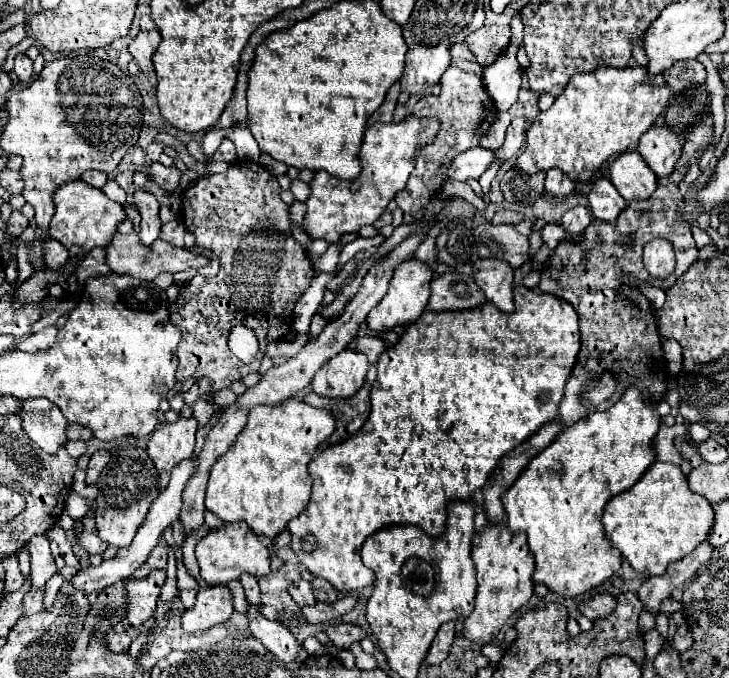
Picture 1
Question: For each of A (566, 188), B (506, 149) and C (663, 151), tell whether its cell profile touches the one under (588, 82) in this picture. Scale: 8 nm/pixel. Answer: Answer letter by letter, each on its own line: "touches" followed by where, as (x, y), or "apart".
A: touches (563, 173)
B: touches (527, 130)
C: touches (641, 136)

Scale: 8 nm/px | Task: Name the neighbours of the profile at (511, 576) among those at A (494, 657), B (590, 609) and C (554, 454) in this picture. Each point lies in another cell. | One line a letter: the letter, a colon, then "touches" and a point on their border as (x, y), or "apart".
A: touches (487, 643)
B: apart
C: touches (527, 547)

